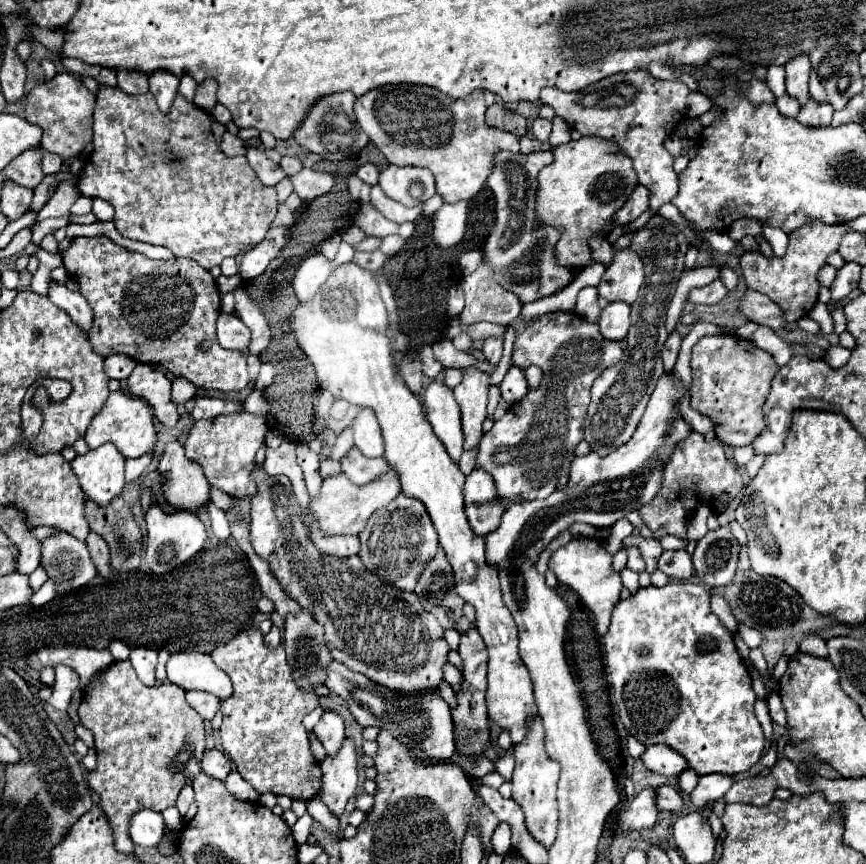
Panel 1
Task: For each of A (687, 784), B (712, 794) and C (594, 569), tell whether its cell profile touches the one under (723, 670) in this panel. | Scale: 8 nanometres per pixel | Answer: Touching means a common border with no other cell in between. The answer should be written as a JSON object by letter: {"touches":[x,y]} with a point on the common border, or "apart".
{"A":{"touches":[694,771]},"B":{"touches":[716,773]},"C":{"touches":[610,618]}}

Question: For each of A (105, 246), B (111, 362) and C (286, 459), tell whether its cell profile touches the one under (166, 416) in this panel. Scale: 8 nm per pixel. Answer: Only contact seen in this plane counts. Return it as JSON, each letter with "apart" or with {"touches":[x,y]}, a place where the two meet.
{"A":{"touches":[145,363]},"B":{"touches":[132,371]},"C":"apart"}

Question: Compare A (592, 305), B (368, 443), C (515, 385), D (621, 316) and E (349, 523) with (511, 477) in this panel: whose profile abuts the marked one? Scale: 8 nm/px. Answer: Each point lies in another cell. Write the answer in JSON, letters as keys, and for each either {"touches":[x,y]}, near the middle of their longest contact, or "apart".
{"A":{"touches":[583,318]},"B":"apart","C":{"touches":[521,398]},"D":{"touches":[604,337]},"E":"apart"}

